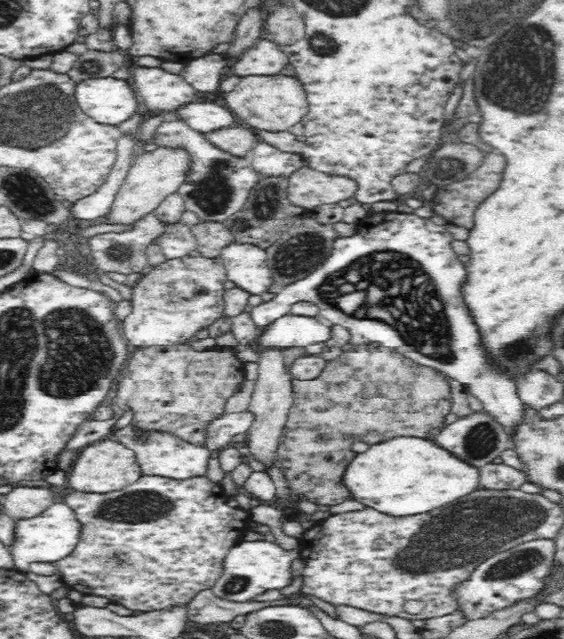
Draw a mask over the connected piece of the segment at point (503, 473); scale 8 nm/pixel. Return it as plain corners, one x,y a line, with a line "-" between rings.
489,463
480,470
481,489
487,490
517,490
521,488
521,484
528,481
527,475
517,471
505,463

